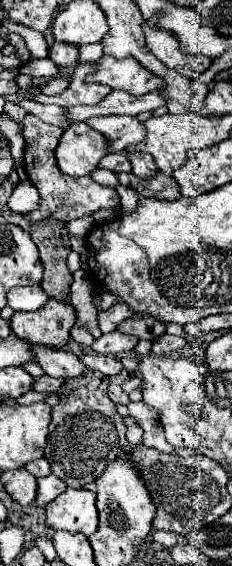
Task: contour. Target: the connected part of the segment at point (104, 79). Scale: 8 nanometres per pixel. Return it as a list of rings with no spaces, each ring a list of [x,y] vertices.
[[[103,55],[97,63],[97,71],[87,75],[87,81],[109,85],[111,89],[123,89],[131,95],[145,95],[153,89],[163,89],[163,81],[155,77],[149,69],[143,69],[135,57],[115,59],[111,55]]]

